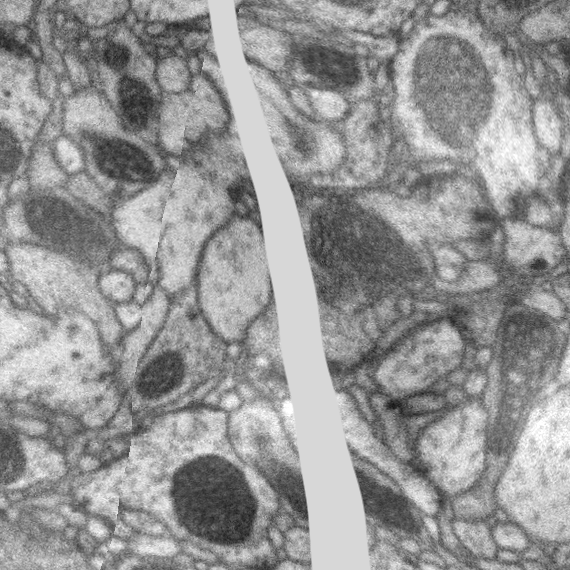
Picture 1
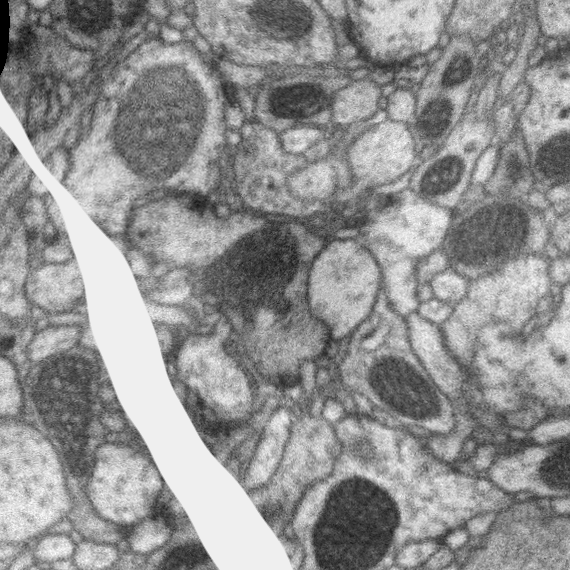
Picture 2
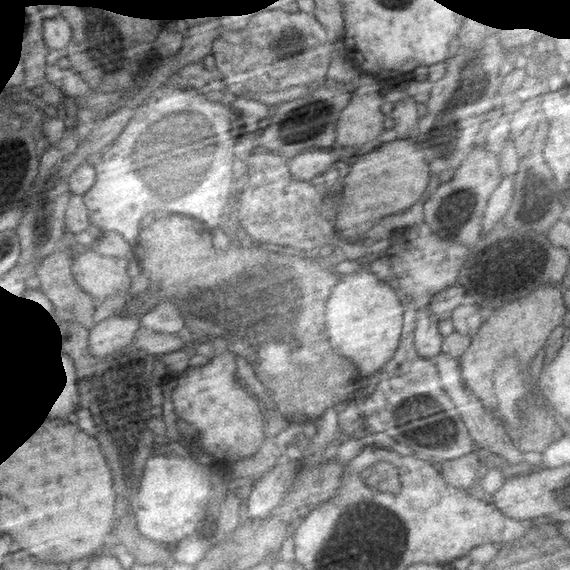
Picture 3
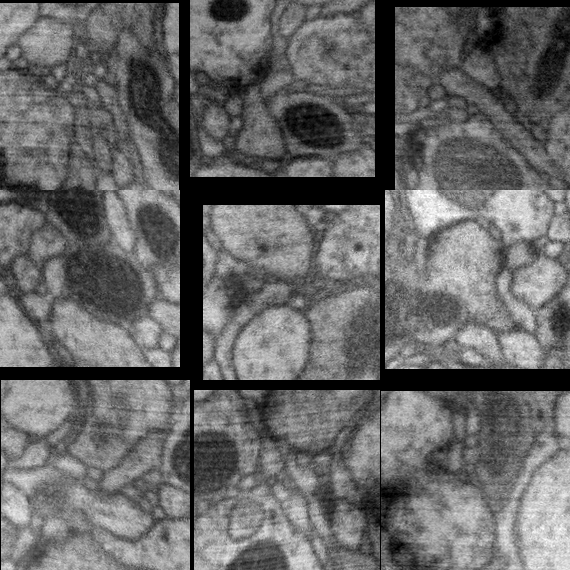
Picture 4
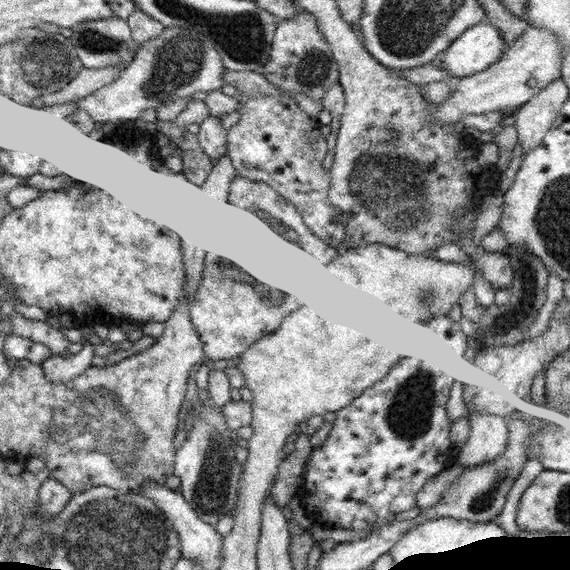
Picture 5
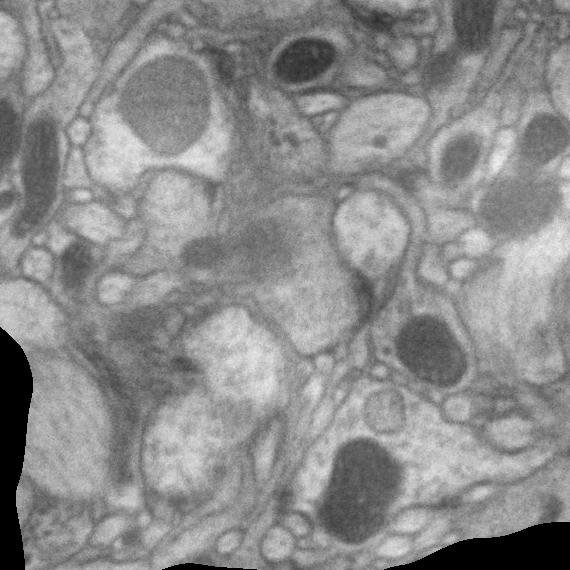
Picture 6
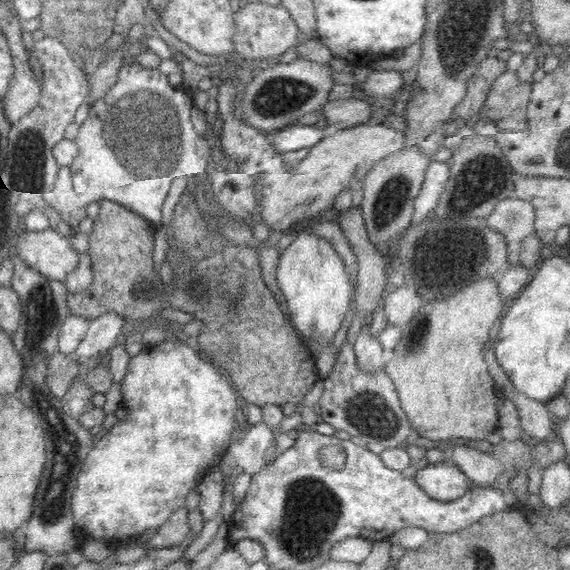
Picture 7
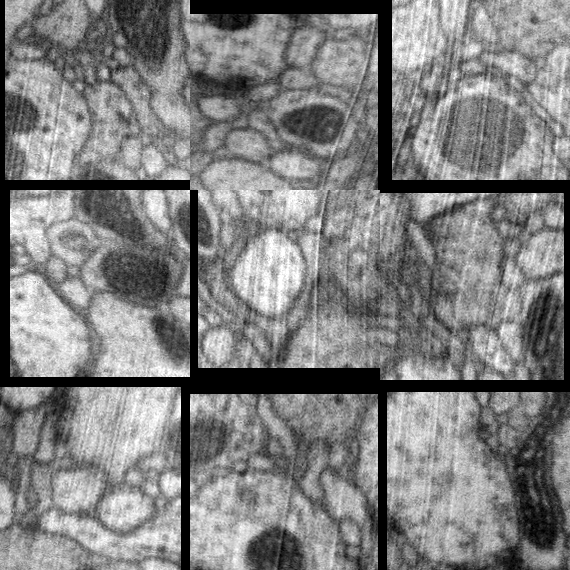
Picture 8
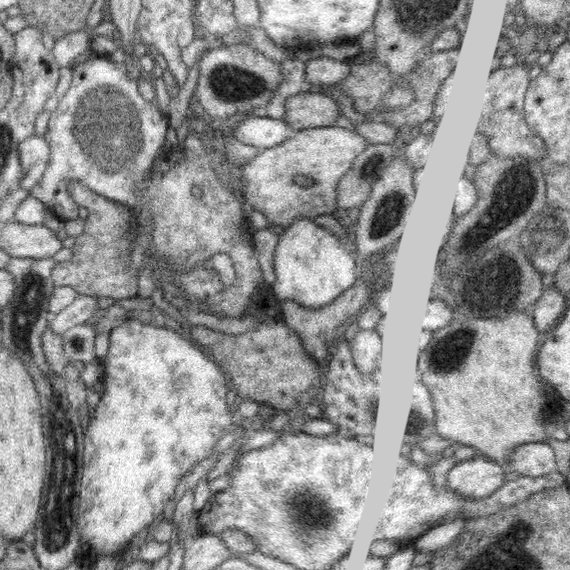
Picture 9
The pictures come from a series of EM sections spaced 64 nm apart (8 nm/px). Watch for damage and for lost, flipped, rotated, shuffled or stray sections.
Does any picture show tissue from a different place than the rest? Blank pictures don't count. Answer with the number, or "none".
5

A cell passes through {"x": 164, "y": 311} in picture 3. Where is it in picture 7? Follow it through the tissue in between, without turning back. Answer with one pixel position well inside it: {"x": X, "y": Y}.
{"x": 102, "y": 333}

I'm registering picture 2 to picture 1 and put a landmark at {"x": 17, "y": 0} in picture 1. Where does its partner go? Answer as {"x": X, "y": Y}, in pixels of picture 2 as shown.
{"x": 556, "y": 10}

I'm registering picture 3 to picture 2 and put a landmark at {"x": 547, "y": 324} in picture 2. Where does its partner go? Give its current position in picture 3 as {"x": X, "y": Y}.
{"x": 562, "y": 344}

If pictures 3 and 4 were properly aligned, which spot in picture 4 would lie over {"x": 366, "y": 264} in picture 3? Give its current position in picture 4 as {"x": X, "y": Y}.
{"x": 271, "y": 302}

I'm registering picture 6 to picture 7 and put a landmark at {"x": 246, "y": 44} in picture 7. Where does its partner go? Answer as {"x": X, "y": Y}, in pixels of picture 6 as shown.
{"x": 271, "y": 6}

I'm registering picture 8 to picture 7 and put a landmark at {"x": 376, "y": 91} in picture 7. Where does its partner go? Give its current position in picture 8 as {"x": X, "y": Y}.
{"x": 222, "y": 119}

